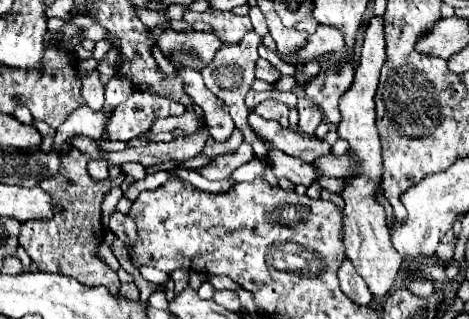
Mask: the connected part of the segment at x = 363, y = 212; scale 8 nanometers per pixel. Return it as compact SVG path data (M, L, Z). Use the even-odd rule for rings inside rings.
M374 16L370 26L364 34L362 54L360 54L360 68L356 66L356 76L350 90L340 100L340 114L342 120L338 124L338 136L348 142L348 156L352 168L358 170L356 176L344 178L344 190L340 196L344 198L344 248L346 256L352 260L356 272L366 280L368 288L376 298L384 296L396 282L396 276L402 268L404 258L396 254L388 226L386 226L386 212L384 204L378 198L380 192L380 178L382 178L382 148L376 130L376 116L374 116L374 94L380 78L380 68L384 64L386 50L384 50L384 16Z

